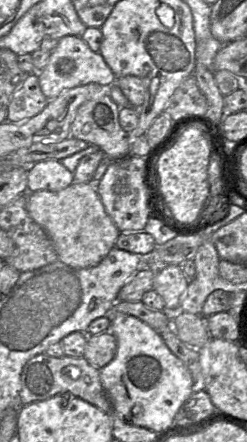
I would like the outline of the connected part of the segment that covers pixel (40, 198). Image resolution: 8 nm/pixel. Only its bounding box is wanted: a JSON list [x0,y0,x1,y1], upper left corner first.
[27,183,120,269]

